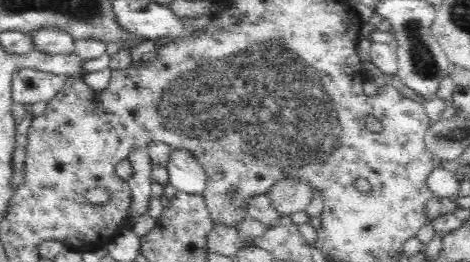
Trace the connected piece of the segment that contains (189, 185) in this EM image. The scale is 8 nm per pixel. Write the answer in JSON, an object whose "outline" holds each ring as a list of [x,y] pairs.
{"outline":[[[172,151],[166,168],[169,171],[169,182],[178,191],[189,194],[202,194],[207,188],[207,175],[185,151]]]}

